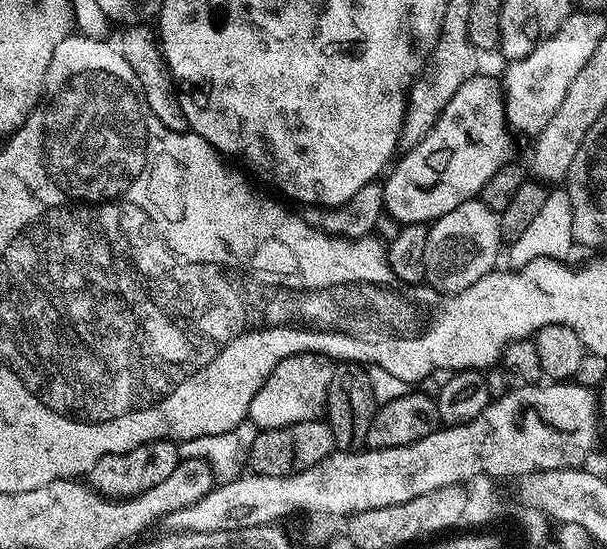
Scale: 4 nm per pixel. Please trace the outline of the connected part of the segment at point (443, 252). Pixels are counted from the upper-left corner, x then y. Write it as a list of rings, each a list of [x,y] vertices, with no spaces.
[[[472,199],[453,207],[449,215],[441,215],[430,222],[425,239],[425,263],[423,276],[426,284],[440,289],[440,294],[450,295],[473,287],[477,279],[496,268],[495,260],[501,257],[501,240],[499,237],[499,214],[494,213],[485,203]]]

